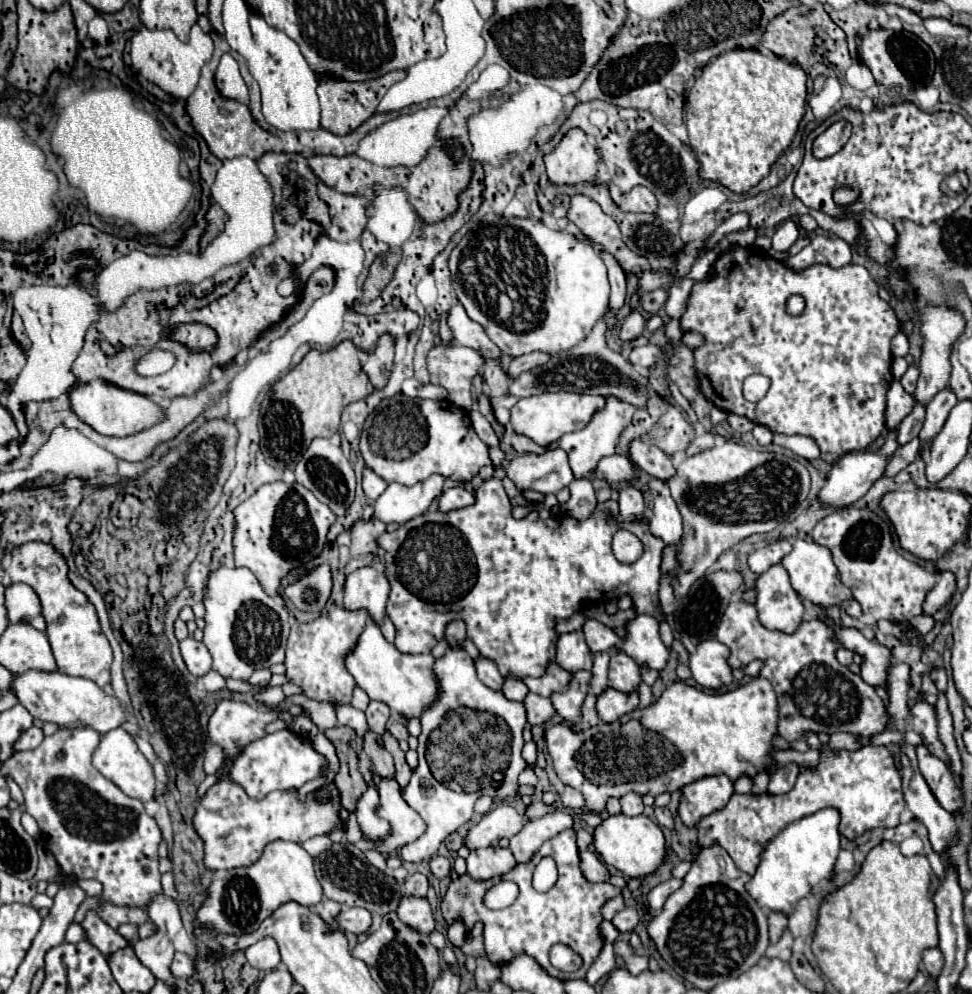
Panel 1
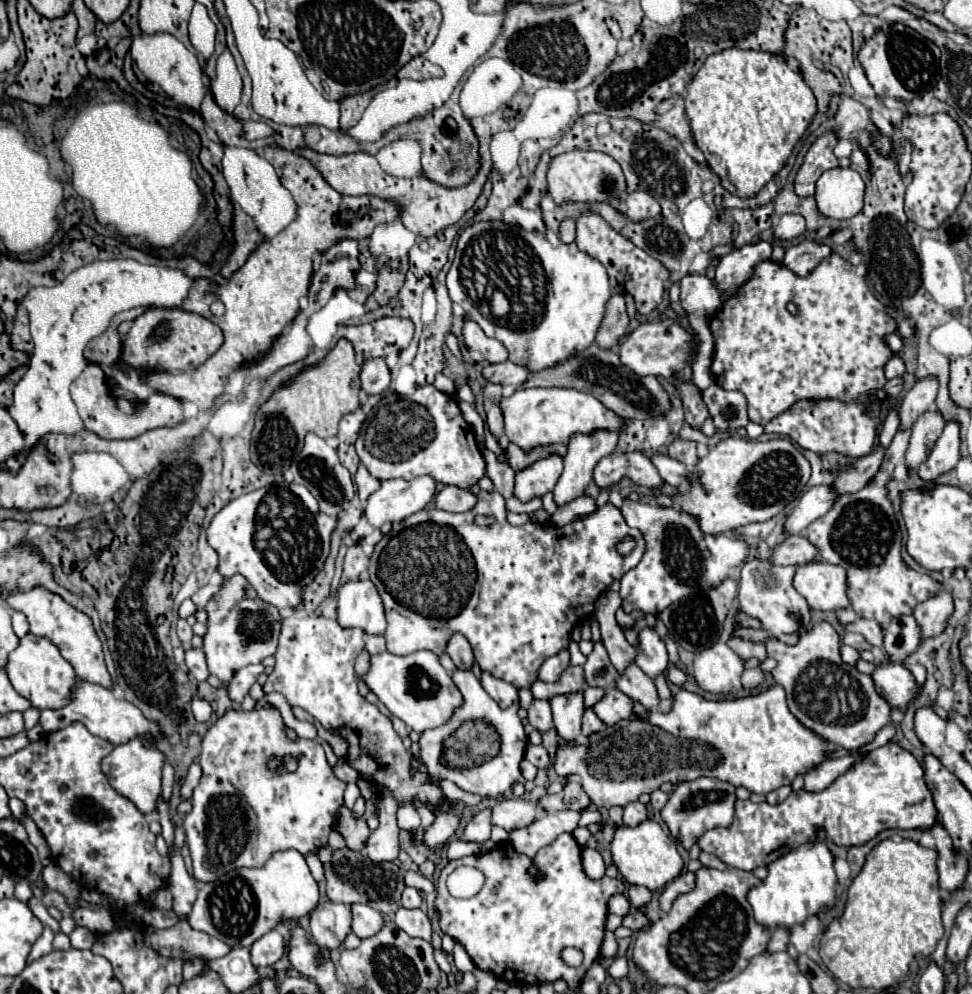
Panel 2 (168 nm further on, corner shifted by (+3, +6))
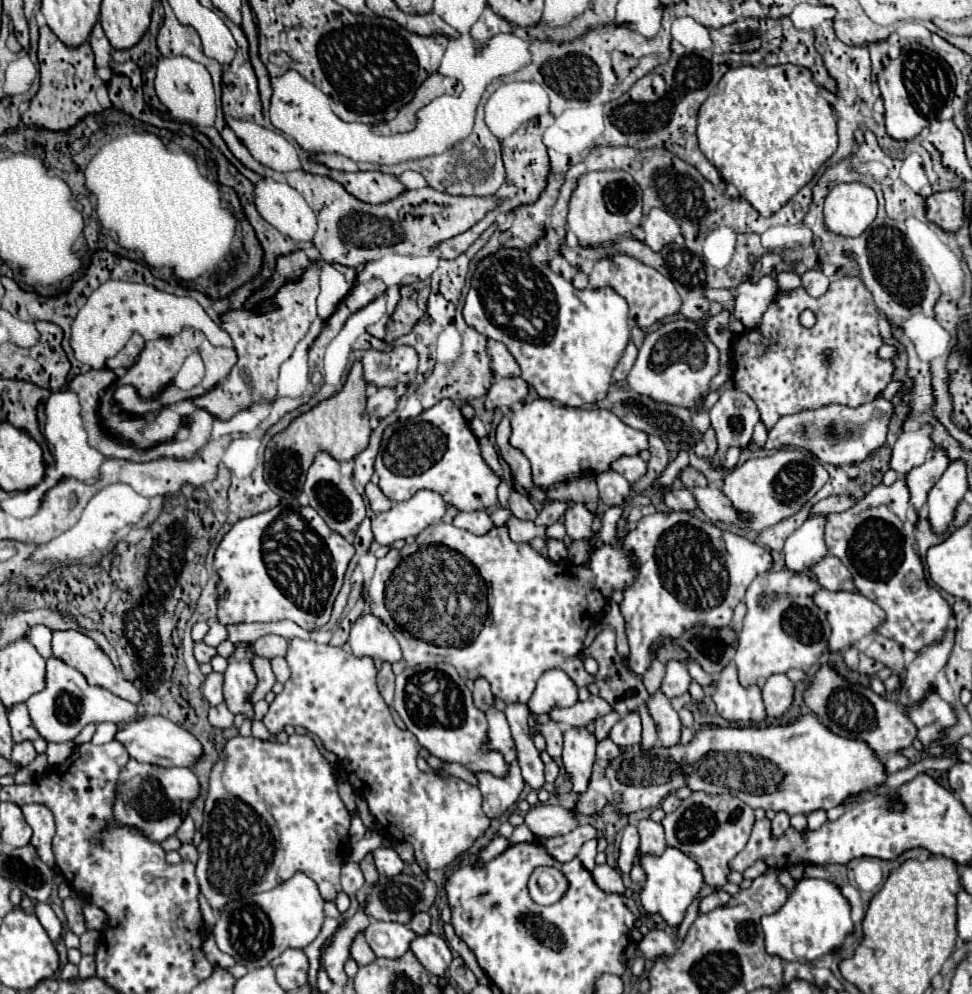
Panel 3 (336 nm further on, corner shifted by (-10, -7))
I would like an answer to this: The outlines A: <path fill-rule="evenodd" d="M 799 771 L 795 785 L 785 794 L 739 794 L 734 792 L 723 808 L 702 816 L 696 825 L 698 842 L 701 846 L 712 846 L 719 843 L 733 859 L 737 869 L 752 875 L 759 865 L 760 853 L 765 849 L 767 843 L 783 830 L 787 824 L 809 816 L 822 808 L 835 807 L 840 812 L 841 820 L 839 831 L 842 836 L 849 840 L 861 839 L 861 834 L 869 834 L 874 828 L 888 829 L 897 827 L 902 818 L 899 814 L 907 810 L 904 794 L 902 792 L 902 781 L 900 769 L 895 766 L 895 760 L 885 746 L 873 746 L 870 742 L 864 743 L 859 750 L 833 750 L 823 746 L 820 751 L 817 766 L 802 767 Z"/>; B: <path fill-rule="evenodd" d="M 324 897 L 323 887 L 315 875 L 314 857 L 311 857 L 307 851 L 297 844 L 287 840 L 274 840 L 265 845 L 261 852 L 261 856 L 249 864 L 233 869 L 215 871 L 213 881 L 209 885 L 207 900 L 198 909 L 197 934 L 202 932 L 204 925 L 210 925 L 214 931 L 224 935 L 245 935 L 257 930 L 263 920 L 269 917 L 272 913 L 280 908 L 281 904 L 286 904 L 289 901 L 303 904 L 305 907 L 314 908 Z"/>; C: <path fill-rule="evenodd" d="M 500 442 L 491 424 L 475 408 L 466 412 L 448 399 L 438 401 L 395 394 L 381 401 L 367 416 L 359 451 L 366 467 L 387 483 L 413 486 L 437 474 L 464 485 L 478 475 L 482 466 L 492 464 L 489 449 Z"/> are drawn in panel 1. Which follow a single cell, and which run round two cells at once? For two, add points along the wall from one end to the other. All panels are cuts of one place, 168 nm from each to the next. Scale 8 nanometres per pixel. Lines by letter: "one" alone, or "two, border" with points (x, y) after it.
A: one
B: one
C: two, border (467, 412), (474, 432), (489, 447)

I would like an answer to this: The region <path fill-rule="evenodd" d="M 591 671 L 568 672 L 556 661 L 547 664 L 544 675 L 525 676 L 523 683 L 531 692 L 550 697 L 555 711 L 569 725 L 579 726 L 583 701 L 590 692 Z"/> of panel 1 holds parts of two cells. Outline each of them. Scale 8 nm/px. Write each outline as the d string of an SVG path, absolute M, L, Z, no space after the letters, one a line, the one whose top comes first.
M551 661L547 664L544 675L525 676L522 681L531 692L550 697L554 692L565 689L571 678L571 672L561 668L556 661Z
M588 670L573 672L566 688L559 692L554 692L550 696L555 711L569 725L577 727L580 725L583 701L587 697L587 693L590 692L589 682L591 673Z

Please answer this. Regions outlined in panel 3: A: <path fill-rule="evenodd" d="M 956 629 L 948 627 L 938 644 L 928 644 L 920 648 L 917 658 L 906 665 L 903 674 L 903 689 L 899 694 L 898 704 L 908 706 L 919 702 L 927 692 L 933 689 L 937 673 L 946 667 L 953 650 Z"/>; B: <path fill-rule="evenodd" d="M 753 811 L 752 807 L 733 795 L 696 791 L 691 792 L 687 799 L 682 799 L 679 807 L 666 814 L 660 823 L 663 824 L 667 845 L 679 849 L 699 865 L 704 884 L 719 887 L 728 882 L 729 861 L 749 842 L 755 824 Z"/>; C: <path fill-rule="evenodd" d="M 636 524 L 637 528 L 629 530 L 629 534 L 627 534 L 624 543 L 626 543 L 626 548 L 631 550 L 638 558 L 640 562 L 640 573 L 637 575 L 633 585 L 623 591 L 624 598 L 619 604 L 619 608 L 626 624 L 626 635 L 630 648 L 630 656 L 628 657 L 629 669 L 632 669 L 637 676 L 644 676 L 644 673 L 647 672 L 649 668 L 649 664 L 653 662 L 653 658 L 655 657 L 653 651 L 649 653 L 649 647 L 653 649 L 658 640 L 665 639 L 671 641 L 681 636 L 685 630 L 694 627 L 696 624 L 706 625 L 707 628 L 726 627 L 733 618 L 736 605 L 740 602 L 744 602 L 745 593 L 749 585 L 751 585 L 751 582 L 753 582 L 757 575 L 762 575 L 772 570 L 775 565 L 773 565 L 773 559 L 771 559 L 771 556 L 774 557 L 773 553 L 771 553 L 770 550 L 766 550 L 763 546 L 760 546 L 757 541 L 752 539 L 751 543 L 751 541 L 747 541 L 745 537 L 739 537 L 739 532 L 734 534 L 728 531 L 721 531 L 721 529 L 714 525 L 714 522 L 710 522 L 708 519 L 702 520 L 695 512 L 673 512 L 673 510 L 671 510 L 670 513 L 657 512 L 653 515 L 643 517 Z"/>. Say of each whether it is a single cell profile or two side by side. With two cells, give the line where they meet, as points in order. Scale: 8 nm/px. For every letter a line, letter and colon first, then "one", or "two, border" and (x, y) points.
A: one
B: one
C: one

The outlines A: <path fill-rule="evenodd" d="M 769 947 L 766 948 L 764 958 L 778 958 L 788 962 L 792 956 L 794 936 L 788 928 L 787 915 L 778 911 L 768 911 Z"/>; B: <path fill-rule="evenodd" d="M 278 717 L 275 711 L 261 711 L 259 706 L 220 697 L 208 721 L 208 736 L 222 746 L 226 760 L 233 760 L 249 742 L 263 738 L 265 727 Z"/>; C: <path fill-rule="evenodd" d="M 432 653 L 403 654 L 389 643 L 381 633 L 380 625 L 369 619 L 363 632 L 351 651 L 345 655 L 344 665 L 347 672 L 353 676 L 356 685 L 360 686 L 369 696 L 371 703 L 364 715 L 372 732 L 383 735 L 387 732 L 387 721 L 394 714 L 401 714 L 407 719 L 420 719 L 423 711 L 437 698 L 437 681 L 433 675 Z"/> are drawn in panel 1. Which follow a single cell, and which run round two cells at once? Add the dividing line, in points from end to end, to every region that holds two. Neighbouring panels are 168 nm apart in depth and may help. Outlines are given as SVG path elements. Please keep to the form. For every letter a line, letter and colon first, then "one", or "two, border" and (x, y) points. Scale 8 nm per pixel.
A: two, border (787, 927), (782, 931), (776, 942), (770, 943)
B: one
C: two, border (371, 701), (382, 701), (393, 714)

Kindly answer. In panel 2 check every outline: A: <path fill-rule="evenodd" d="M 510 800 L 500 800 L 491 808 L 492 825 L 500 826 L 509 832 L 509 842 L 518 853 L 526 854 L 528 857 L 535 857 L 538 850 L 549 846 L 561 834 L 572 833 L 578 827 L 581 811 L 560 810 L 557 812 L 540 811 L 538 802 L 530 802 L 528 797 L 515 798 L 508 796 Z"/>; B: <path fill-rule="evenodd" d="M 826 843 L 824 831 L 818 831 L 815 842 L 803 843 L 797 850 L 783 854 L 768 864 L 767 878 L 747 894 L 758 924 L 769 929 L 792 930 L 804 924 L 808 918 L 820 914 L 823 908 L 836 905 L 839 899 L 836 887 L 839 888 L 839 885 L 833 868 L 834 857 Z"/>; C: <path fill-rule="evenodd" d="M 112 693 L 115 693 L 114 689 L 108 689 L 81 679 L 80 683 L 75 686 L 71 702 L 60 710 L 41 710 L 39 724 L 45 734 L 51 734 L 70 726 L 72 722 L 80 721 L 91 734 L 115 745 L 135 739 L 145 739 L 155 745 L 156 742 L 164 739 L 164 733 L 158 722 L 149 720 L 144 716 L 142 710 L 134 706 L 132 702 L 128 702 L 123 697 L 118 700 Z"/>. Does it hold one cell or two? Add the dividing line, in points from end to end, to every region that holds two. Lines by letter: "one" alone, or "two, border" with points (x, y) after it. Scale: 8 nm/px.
A: two, border (538, 811), (532, 823), (524, 827), (512, 829), (509, 833)
B: one
C: one

